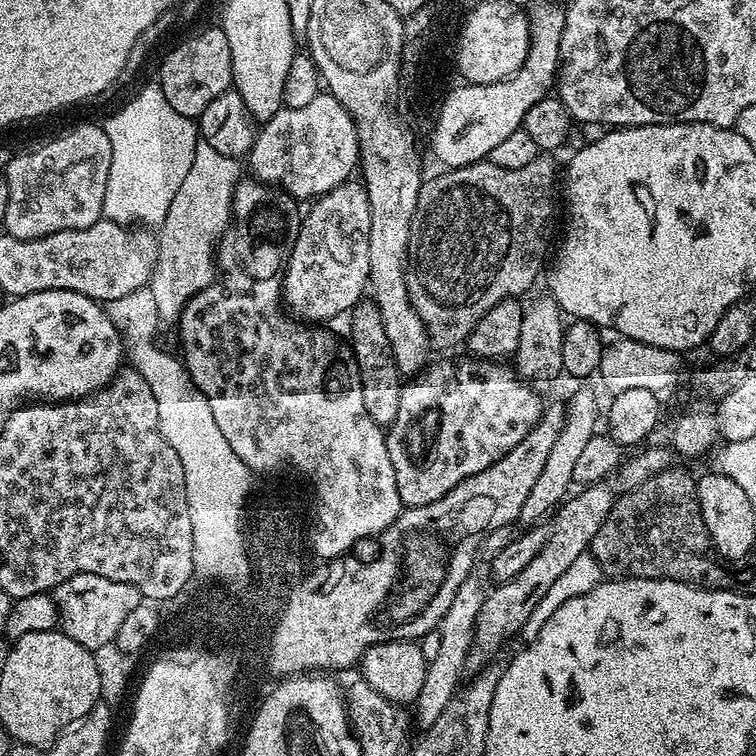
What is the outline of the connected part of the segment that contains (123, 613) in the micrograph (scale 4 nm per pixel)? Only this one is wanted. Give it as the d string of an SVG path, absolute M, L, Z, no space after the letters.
M74 574L74 578L66 578L66 582L53 588L50 595L60 612L62 631L89 650L111 645L118 634L118 626L122 626L134 606L142 603L137 588L102 578L102 574Z

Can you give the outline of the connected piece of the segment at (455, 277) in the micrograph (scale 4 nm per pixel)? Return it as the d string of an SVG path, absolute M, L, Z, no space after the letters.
M541 154L536 157L534 162L530 162L526 166L518 166L518 170L510 170L509 168L503 168L502 166L498 166L497 164L492 163L491 159L485 158L480 161L479 164L467 164L466 166L462 166L461 168L450 168L444 171L441 171L441 176L436 176L433 180L425 179L420 186L420 193L418 194L418 206L414 210L414 214L412 215L412 229L410 230L410 238L408 239L408 267L406 269L406 275L408 277L408 297L410 298L410 302L412 303L412 309L418 314L418 318L422 318L422 322L424 323L424 328L428 331L429 341L433 345L436 344L440 348L452 348L455 344L463 345L465 341L467 341L468 336L473 332L474 329L478 326L478 322L482 318L482 314L486 314L486 310L490 310L494 306L498 306L498 302L502 302L503 300L511 300L513 298L523 297L523 292L528 292L532 287L536 284L536 279L541 279L542 273L546 268L546 261L550 256L550 248L548 252L548 239L552 236L552 215L556 212L556 168L551 164L548 160L549 157L547 155Z

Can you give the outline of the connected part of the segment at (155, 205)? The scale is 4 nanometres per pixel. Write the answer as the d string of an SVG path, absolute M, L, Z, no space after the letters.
M152 82L136 93L102 127L111 146L103 217L125 226L136 225L134 222L159 226L192 166L199 141L197 123L189 116L178 114L166 101L159 83Z

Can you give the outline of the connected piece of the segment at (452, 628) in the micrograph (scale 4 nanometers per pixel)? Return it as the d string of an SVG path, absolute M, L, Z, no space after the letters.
M479 574L468 576L462 582L462 586L458 586L458 594L454 594L454 602L450 602L450 610L446 610L446 614L440 620L438 625L441 632L439 651L428 662L426 682L422 682L422 694L418 694L414 705L414 724L421 733L430 730L430 726L438 722L442 710L446 710L446 706L461 687L460 675L464 670L466 671L468 656L474 650L476 619L489 591L489 585L484 585L484 580Z

